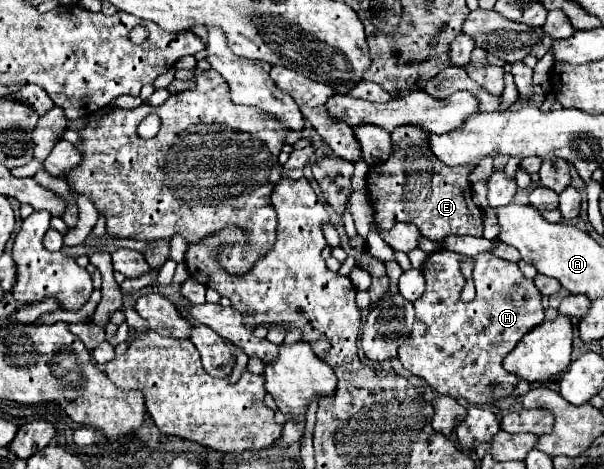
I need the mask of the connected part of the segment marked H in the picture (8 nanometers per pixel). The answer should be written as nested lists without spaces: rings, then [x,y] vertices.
[[[440,249],[428,255],[422,267],[422,273],[426,279],[426,291],[414,303],[414,309],[416,309],[414,329],[406,345],[400,347],[398,359],[404,365],[404,369],[408,369],[412,375],[426,379],[428,385],[442,395],[452,395],[454,399],[464,397],[468,403],[474,403],[474,405],[494,403],[498,399],[508,397],[512,393],[512,387],[518,383],[518,377],[510,375],[502,367],[502,361],[528,331],[532,331],[544,321],[544,307],[540,303],[542,295],[536,289],[534,281],[526,279],[520,273],[516,263],[504,261],[494,253],[480,253],[474,257],[474,275],[472,275],[472,281],[476,285],[476,297],[470,303],[464,303],[460,299],[460,293],[466,279],[460,271],[460,259],[462,257],[458,253],[452,253],[446,249]]]

